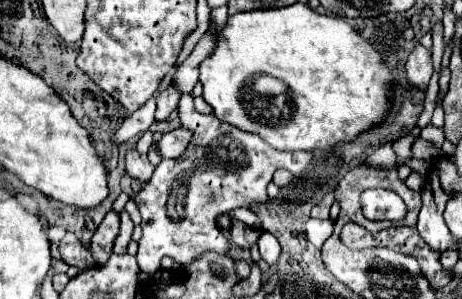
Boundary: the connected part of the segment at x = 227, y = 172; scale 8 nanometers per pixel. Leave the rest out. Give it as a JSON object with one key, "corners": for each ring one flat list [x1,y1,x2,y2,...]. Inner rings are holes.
{"corners":[[188,93,180,97,178,103,180,111,180,121,182,127,196,131,196,139,190,145,190,157,180,157,180,159,162,159,162,163,156,167,152,179,142,187,142,191,136,197,138,211,142,215,142,239,140,239,140,249,138,249,138,265,144,273,154,275,160,269,162,257,172,257,178,263,186,265,192,263,200,253,204,251,216,251,216,253,228,253,228,239,224,233,216,227,216,219,210,217,210,209,202,205,240,205,246,207,248,201,254,201,260,197,260,193,266,193,266,189,260,189,260,185,268,185,272,181,272,175,278,167,288,169,292,175,300,175,312,161,312,153,308,151,276,151,266,141,262,141,258,135,244,133,238,127,220,121,216,115,200,115,194,111,192,99]]}

